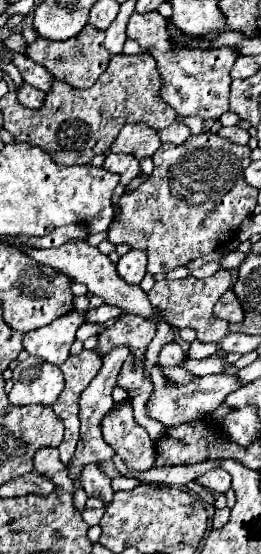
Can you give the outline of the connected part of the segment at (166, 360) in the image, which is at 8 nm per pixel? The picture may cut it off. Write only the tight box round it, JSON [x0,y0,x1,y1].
[158,342,186,366]

